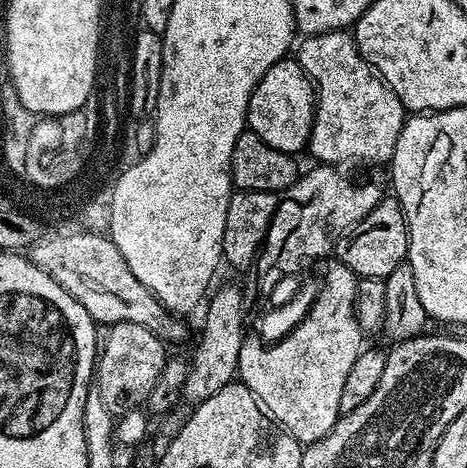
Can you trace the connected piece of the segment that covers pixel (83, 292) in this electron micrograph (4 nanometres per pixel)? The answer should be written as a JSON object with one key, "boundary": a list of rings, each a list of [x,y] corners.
{"boundary":[[[85,230],[71,235],[54,233],[53,236],[28,245],[27,255],[33,264],[51,274],[76,301],[79,301],[91,314],[94,323],[108,326],[123,321],[136,322],[156,332],[162,341],[169,344],[186,338],[187,328],[179,321],[182,319],[168,313],[143,286],[143,282],[131,273],[131,268],[127,266],[118,247],[106,235],[91,235]]]}

